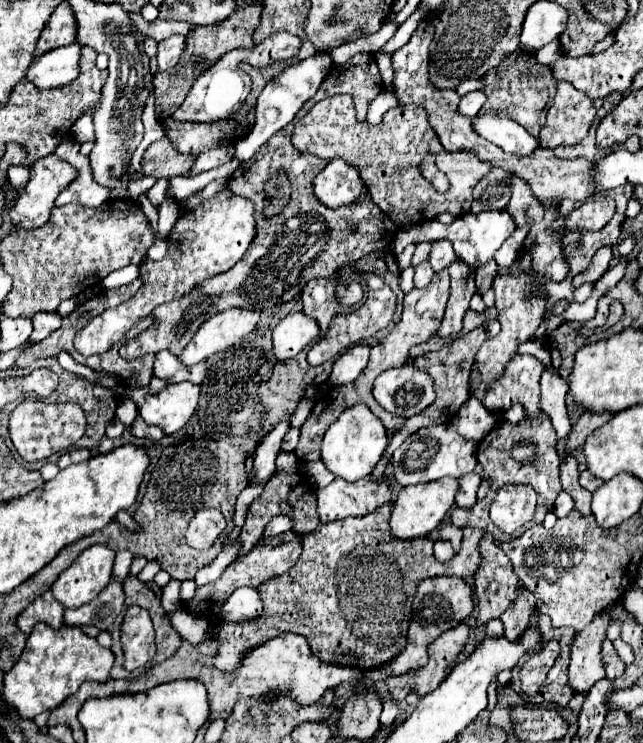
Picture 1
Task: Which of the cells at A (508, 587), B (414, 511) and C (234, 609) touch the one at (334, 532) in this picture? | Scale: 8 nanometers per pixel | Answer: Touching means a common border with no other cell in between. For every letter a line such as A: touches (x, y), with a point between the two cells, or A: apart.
A: touches (479, 554)
B: touches (398, 537)
C: touches (250, 619)

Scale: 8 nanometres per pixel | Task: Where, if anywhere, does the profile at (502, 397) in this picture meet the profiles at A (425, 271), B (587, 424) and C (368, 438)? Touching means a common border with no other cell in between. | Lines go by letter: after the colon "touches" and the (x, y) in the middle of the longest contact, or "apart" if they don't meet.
A: apart
B: apart
C: apart

